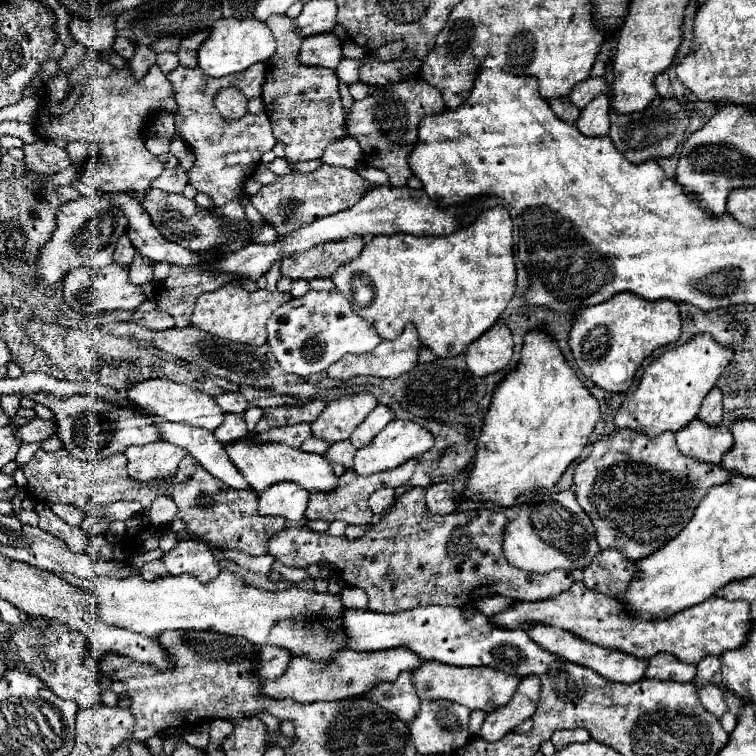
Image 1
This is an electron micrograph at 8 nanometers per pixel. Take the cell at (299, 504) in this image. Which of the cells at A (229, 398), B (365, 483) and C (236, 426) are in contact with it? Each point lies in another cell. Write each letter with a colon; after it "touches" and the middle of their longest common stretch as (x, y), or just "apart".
A: apart
B: touches (306, 505)
C: apart

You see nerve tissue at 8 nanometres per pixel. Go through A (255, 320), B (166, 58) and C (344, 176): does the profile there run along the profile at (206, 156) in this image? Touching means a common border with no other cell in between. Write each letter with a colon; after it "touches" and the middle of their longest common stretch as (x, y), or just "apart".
A: apart
B: touches (173, 69)
C: touches (263, 218)

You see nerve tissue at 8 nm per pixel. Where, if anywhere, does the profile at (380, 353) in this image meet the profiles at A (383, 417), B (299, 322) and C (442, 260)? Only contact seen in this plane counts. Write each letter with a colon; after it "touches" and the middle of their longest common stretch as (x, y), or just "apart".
A: apart
B: touches (351, 353)
C: touches (402, 331)

